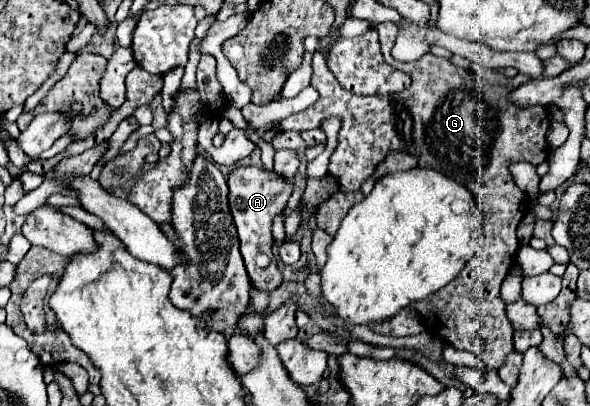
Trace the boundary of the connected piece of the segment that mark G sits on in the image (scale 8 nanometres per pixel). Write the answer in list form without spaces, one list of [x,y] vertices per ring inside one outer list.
[[[345,17],[343,25],[337,27],[339,37],[337,39],[345,39],[345,37],[355,37],[355,35],[363,35],[365,31],[375,29],[379,33],[379,37],[383,39],[383,57],[385,61],[389,61],[391,67],[399,67],[399,71],[405,71],[411,75],[411,87],[397,93],[397,95],[371,95],[371,97],[363,97],[363,95],[353,95],[349,91],[345,91],[331,75],[331,71],[327,69],[325,63],[325,53],[321,49],[317,49],[313,53],[313,87],[321,93],[319,99],[307,107],[301,113],[295,113],[287,119],[281,121],[281,129],[289,131],[289,129],[311,129],[311,127],[321,127],[321,123],[329,117],[339,117],[341,119],[341,129],[337,135],[337,147],[329,159],[329,175],[337,179],[339,191],[341,193],[353,192],[353,188],[359,188],[371,176],[373,169],[385,159],[387,153],[391,151],[407,151],[419,157],[419,165],[423,167],[433,167],[439,169],[441,173],[459,179],[459,183],[465,183],[467,187],[473,189],[473,193],[477,195],[481,209],[485,211],[485,225],[483,225],[483,237],[481,237],[481,251],[477,251],[473,255],[473,259],[469,259],[469,263],[465,263],[465,269],[461,271],[461,275],[457,275],[449,285],[445,285],[441,291],[437,291],[437,295],[429,295],[429,299],[411,303],[411,307],[423,315],[425,321],[431,321],[431,317],[435,319],[435,333],[439,337],[445,337],[447,343],[451,343],[455,349],[467,349],[473,351],[489,369],[499,369],[505,359],[515,351],[513,347],[513,327],[505,315],[505,303],[499,297],[499,289],[503,279],[509,273],[509,267],[513,265],[513,257],[519,251],[519,239],[517,239],[517,225],[521,223],[521,219],[525,217],[525,195],[523,191],[515,185],[513,177],[511,177],[511,163],[513,161],[547,161],[547,153],[549,153],[549,143],[545,139],[545,131],[549,127],[549,113],[547,107],[543,105],[535,105],[535,107],[517,107],[513,103],[507,101],[507,93],[513,87],[519,87],[521,83],[527,83],[529,77],[527,75],[515,75],[511,79],[509,85],[499,87],[499,85],[489,85],[485,83],[481,77],[477,77],[473,71],[461,71],[461,73],[453,73],[453,65],[443,59],[437,57],[433,53],[423,55],[419,61],[413,63],[399,63],[391,57],[391,47],[395,43],[395,33],[393,33],[393,23],[385,21],[385,23],[371,23],[367,19],[357,19],[357,17]]]

